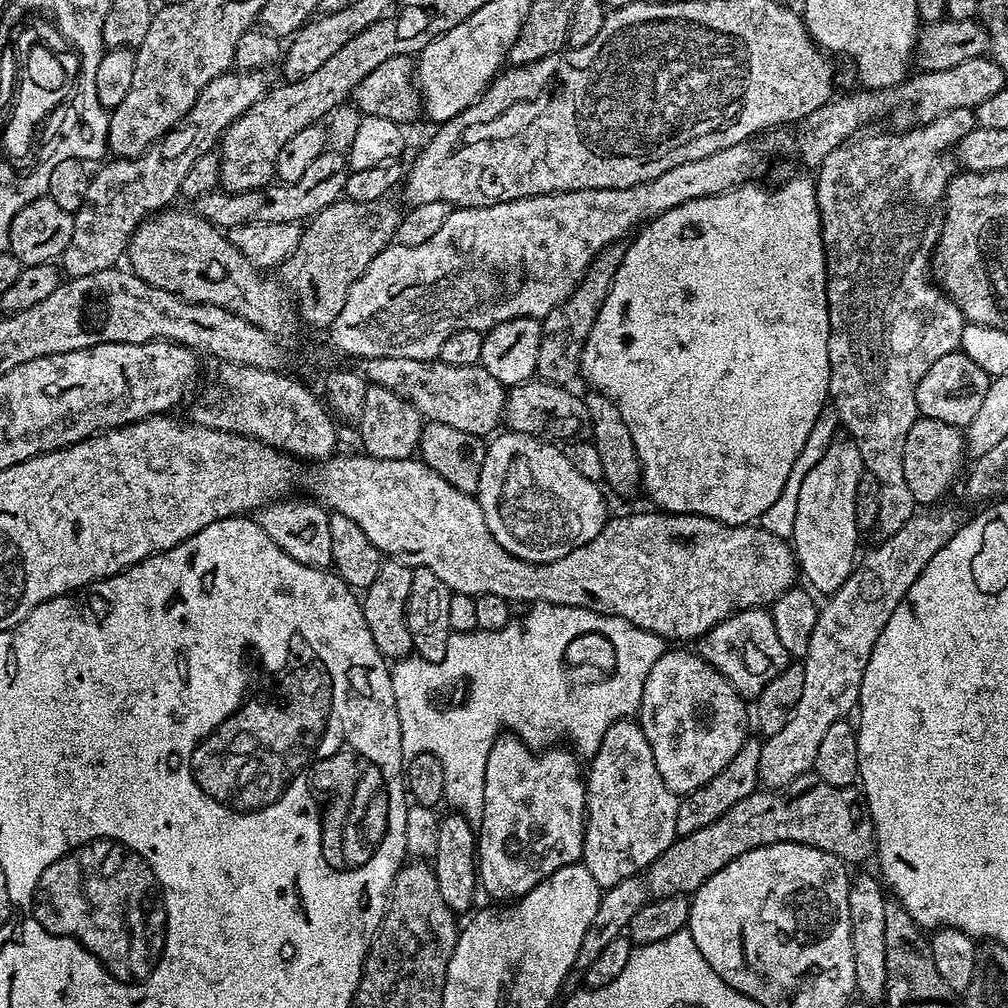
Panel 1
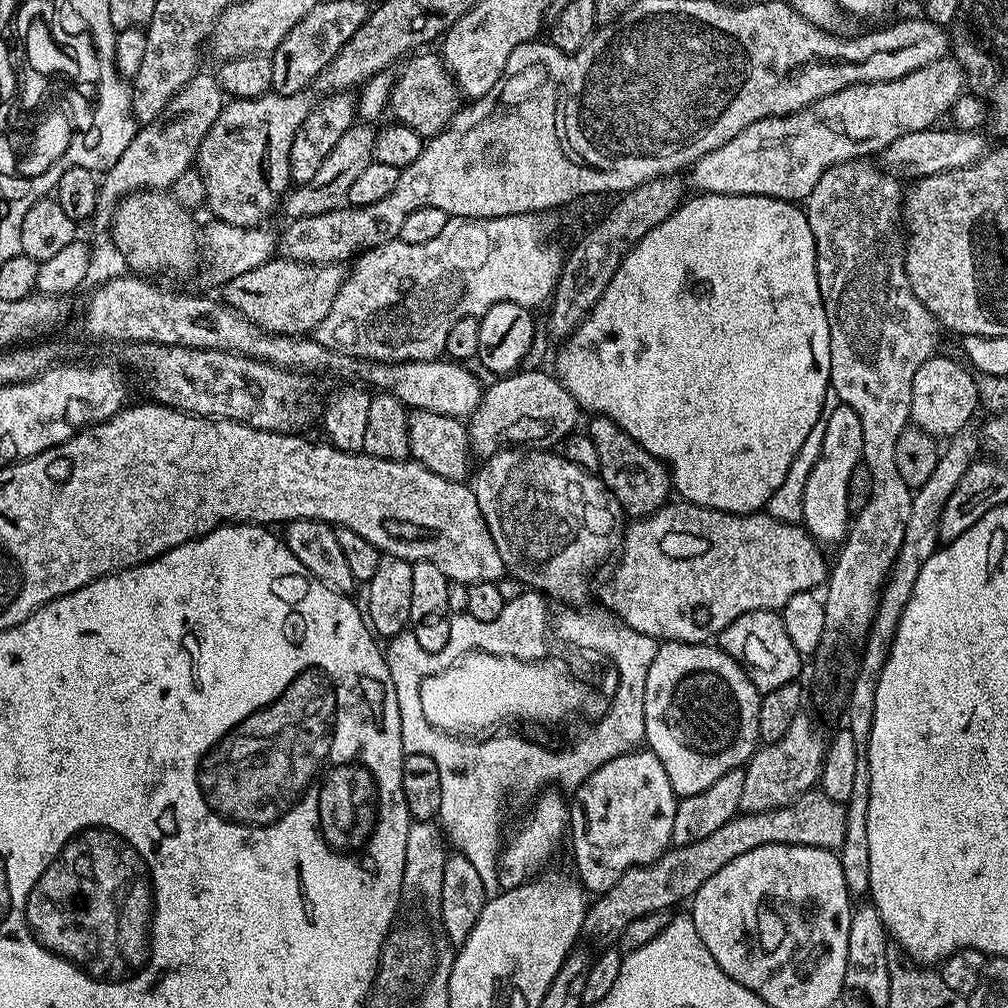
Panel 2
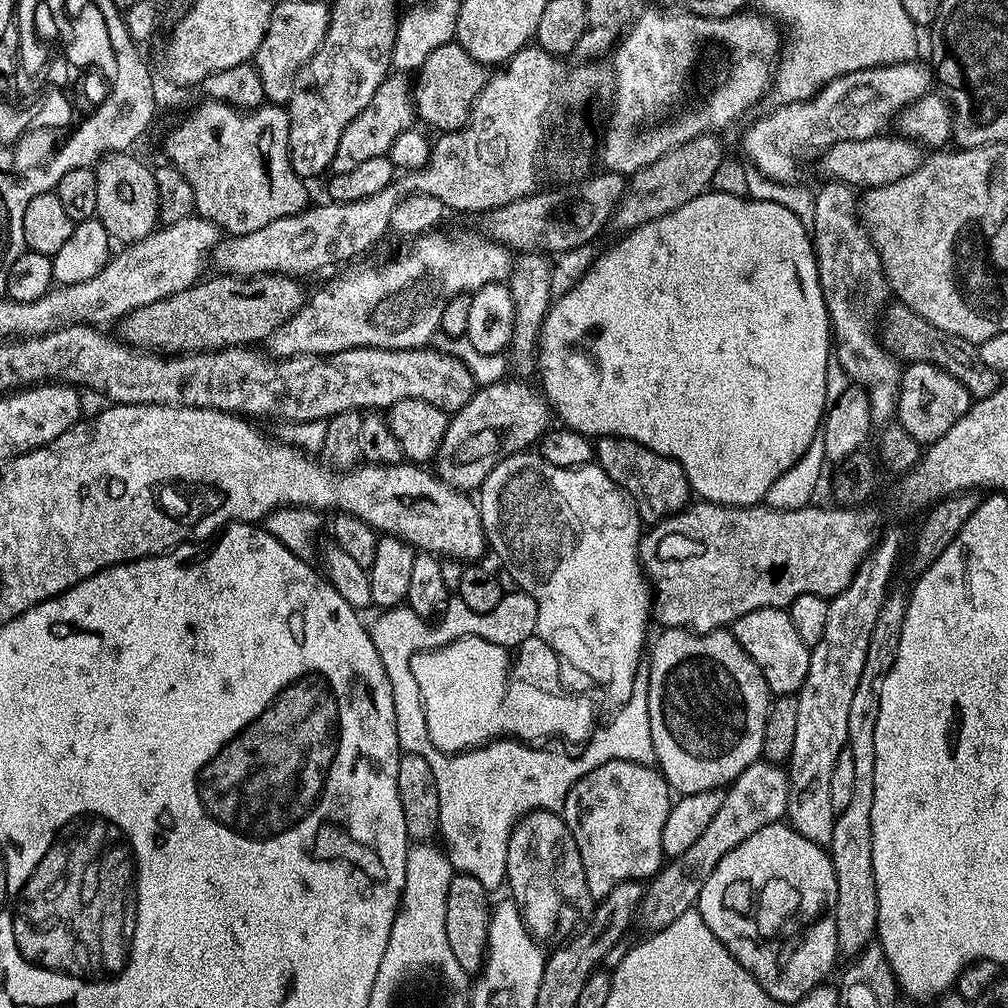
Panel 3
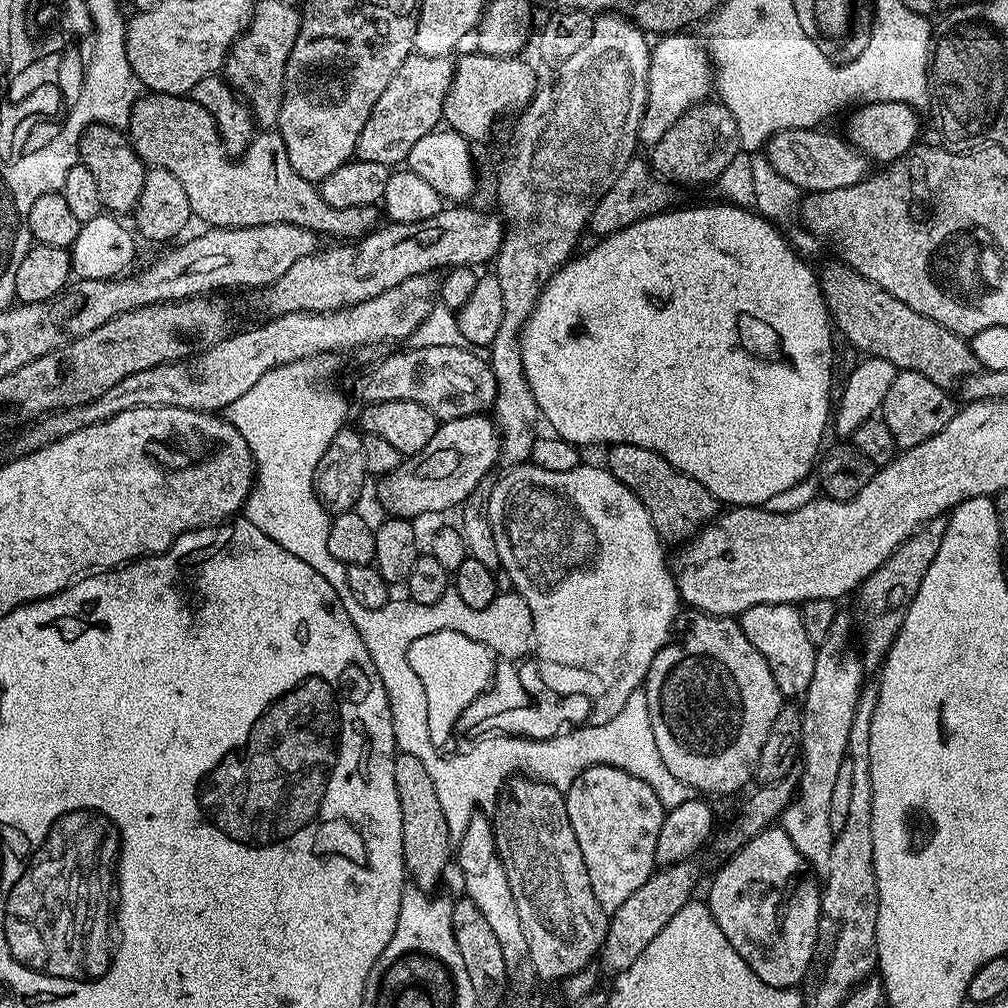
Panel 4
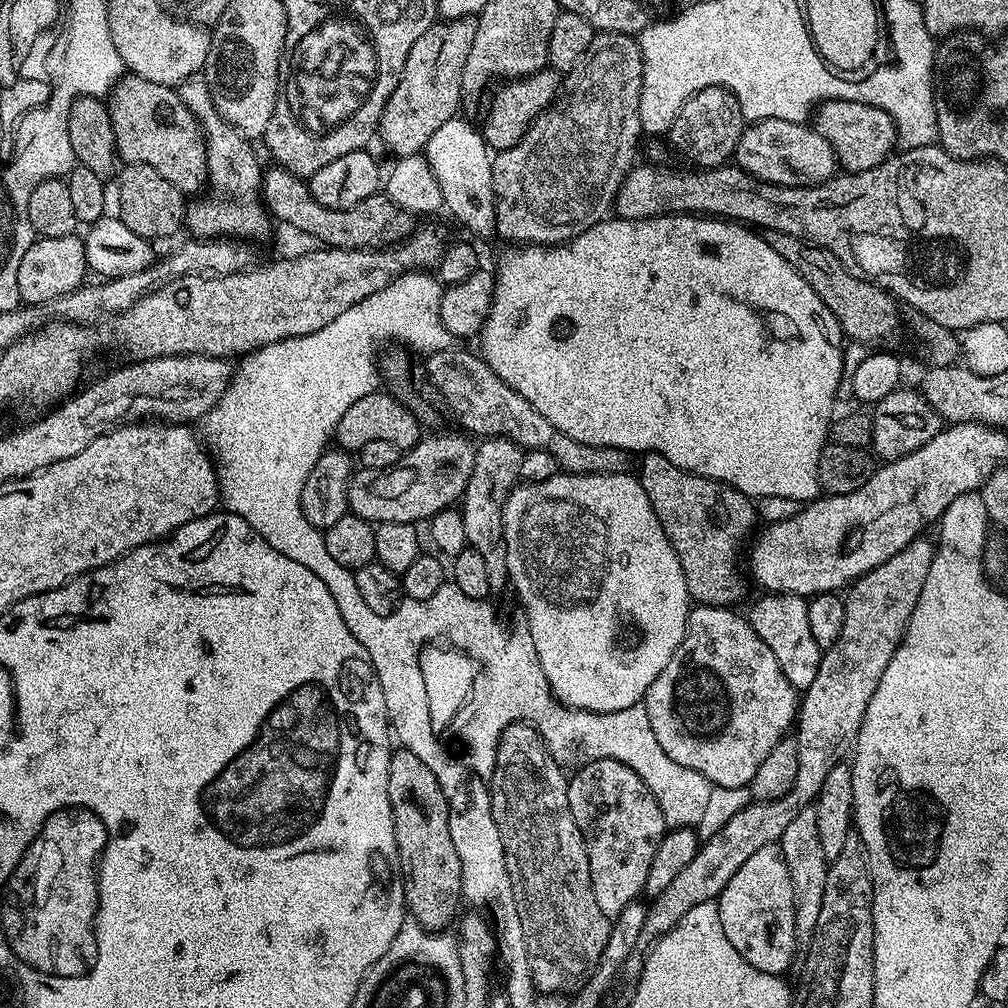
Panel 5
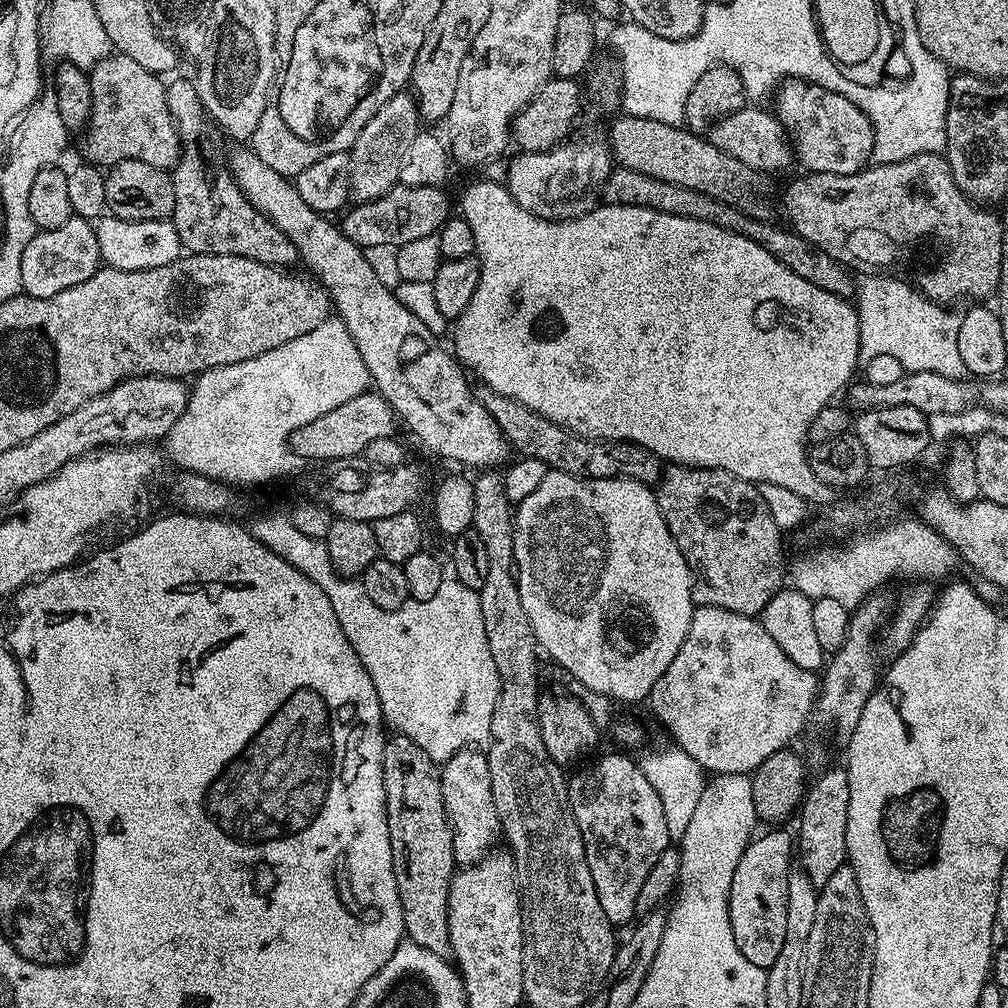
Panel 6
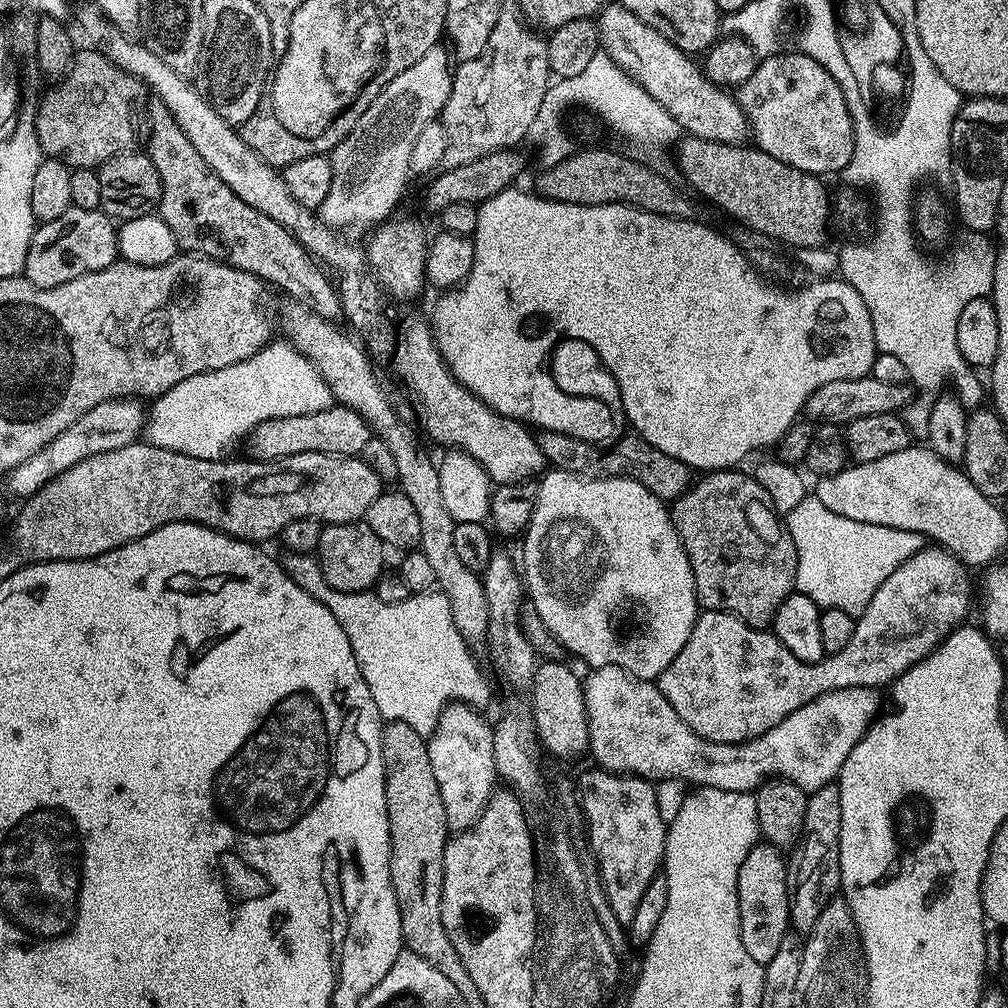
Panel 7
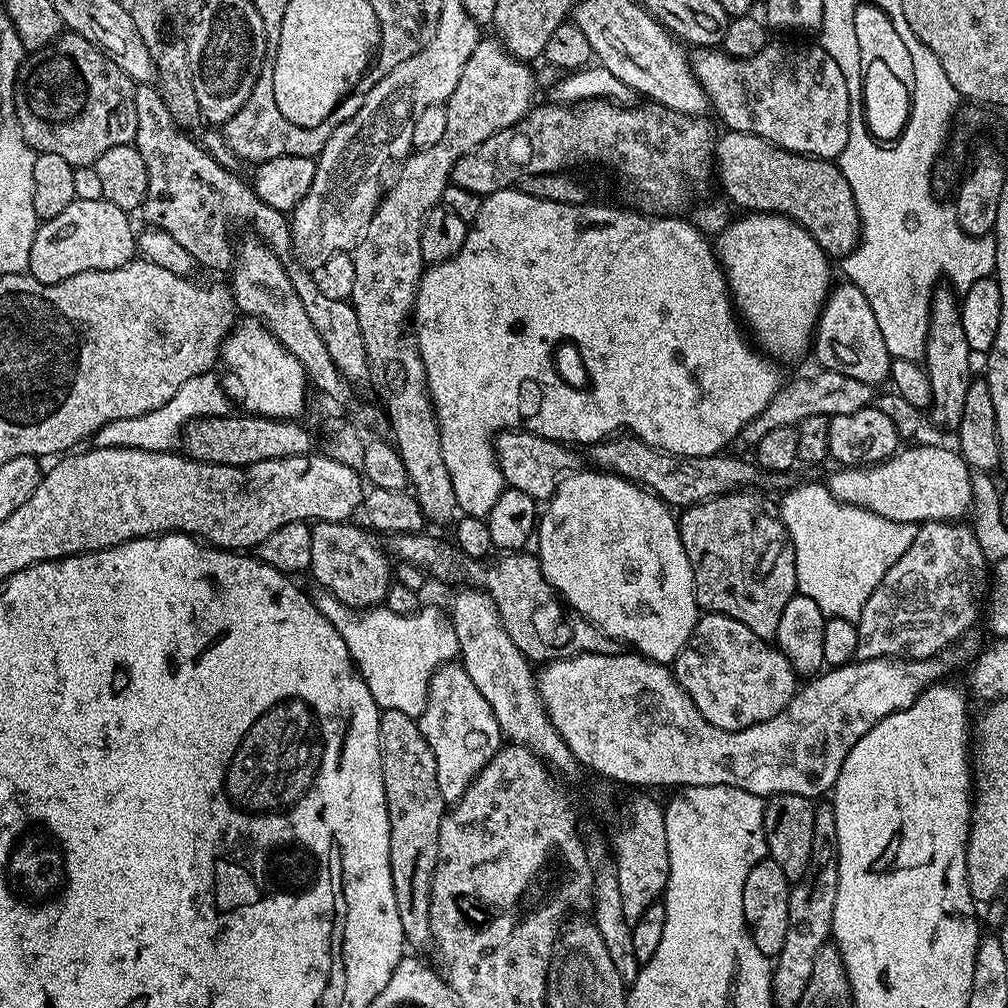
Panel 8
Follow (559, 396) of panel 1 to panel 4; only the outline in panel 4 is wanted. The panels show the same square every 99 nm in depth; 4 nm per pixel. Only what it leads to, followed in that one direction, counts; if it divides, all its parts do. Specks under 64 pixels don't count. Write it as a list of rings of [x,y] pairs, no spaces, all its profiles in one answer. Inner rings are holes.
[[[487,415],[467,416],[466,418],[454,418],[443,421],[437,427],[434,438],[422,446],[418,454],[401,459],[398,470],[379,477],[376,488],[376,496],[380,504],[385,508],[389,517],[402,516],[405,518],[417,518],[427,512],[444,512],[447,508],[463,505],[464,501],[481,487],[480,483],[488,476],[492,467],[497,467],[500,459],[501,435],[497,425]]]

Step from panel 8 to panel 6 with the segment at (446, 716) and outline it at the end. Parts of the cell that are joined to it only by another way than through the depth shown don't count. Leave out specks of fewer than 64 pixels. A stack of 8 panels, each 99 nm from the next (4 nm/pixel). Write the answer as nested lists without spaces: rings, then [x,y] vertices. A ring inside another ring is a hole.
[[[469,746],[443,761],[440,768],[440,785],[448,825],[452,828],[452,849],[457,865],[477,864],[493,851],[492,844],[501,835],[498,810],[494,806],[494,790],[490,786],[490,766],[483,751]]]

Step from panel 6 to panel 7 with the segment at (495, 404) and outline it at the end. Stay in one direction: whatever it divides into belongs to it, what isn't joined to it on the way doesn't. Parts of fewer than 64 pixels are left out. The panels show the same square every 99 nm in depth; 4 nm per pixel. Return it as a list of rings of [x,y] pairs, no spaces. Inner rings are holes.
[[[541,431],[538,439],[545,461],[553,469],[573,472],[575,476],[585,478],[617,476],[633,480],[646,486],[646,490],[650,490],[650,494],[654,494],[659,500],[665,502],[678,499],[694,480],[693,469],[689,468],[687,464],[683,464],[678,458],[670,458],[670,454],[662,454],[662,450],[650,446],[650,442],[646,442],[635,434],[624,436],[621,440],[613,439],[607,447],[597,446],[595,443],[579,440],[570,434],[561,432]]]

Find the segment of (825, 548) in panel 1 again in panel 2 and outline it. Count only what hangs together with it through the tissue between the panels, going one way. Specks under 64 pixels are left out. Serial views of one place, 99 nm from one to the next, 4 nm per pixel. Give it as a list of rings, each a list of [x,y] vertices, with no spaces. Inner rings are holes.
[[[840,403],[838,410],[834,410],[830,418],[826,418],[822,454],[818,454],[814,470],[810,470],[810,478],[806,481],[806,494],[802,498],[802,527],[821,545],[839,545],[848,535],[850,474],[854,474],[854,470],[861,467],[863,459],[862,422],[858,419],[858,414],[850,410],[850,406]]]

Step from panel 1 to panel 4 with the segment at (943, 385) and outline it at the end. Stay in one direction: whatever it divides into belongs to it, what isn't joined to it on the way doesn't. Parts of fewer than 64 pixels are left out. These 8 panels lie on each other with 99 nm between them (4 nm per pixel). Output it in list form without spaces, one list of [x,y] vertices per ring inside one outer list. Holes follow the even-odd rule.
[[[897,371],[882,409],[882,419],[886,426],[890,426],[890,434],[894,434],[897,449],[913,448],[926,442],[926,438],[934,438],[934,434],[938,434],[938,430],[942,430],[946,422],[954,418],[958,404],[952,401],[951,394],[949,389],[935,385],[930,377],[920,372]]]

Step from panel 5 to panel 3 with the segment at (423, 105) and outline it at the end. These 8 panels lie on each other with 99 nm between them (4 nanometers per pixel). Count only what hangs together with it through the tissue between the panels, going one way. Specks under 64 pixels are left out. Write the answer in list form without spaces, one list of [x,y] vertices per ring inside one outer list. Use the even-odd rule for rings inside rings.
[[[389,75],[382,86],[378,86],[374,98],[370,98],[370,106],[366,106],[366,110],[362,110],[362,114],[358,114],[350,126],[346,126],[342,142],[338,142],[338,154],[332,159],[333,173],[354,170],[370,158],[388,156],[396,140],[413,127],[412,120],[417,119],[416,105],[409,81],[407,84],[404,80],[407,79],[403,75]]]

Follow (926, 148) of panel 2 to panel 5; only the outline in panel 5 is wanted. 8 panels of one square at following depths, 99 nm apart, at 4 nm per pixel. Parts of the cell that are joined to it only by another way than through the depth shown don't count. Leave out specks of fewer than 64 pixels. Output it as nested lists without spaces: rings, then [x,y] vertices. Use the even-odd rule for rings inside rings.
[[[772,116],[769,120],[749,123],[740,135],[734,160],[750,175],[778,186],[802,186],[805,188],[815,184],[824,184],[838,172],[838,161],[830,142],[826,142],[826,138],[822,138],[822,134],[818,134],[815,127],[808,125],[807,128],[806,125],[799,124],[798,121],[791,120],[791,118],[774,118]]]

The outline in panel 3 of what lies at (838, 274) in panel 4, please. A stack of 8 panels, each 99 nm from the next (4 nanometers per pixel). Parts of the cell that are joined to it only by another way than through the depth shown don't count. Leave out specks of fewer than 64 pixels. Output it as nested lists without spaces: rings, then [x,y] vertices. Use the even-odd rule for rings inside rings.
[[[892,304],[885,311],[880,328],[881,339],[889,351],[897,354],[899,359],[907,363],[924,363],[937,365],[947,370],[948,374],[958,378],[974,400],[988,397],[1002,383],[1001,373],[998,373],[981,360],[980,349],[977,345],[961,338],[956,334],[947,334],[931,326],[930,322],[914,314],[908,307]]]

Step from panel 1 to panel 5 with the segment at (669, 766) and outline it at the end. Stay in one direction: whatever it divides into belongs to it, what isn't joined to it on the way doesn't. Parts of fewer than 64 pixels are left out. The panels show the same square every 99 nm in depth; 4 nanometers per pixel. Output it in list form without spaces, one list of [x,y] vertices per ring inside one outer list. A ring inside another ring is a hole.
[[[701,604],[689,611],[686,634],[682,638],[678,650],[674,650],[674,654],[670,654],[670,662],[666,662],[662,674],[658,674],[658,678],[654,678],[654,682],[644,695],[642,702],[650,714],[650,726],[654,726],[654,734],[658,738],[662,750],[666,750],[666,754],[670,754],[670,758],[674,758],[674,762],[678,762],[678,766],[698,770],[698,774],[702,774],[717,788],[748,788],[754,774],[758,774],[758,766],[762,766],[762,761],[766,759],[766,754],[770,754],[770,750],[774,750],[776,743],[789,735],[798,715],[798,690],[788,681],[786,674],[782,674],[782,666],[778,666],[778,658],[774,658],[770,646],[766,646],[766,642],[762,642],[762,638],[758,638],[758,634],[754,634],[750,622],[741,613],[739,616],[731,607],[715,604]]]

